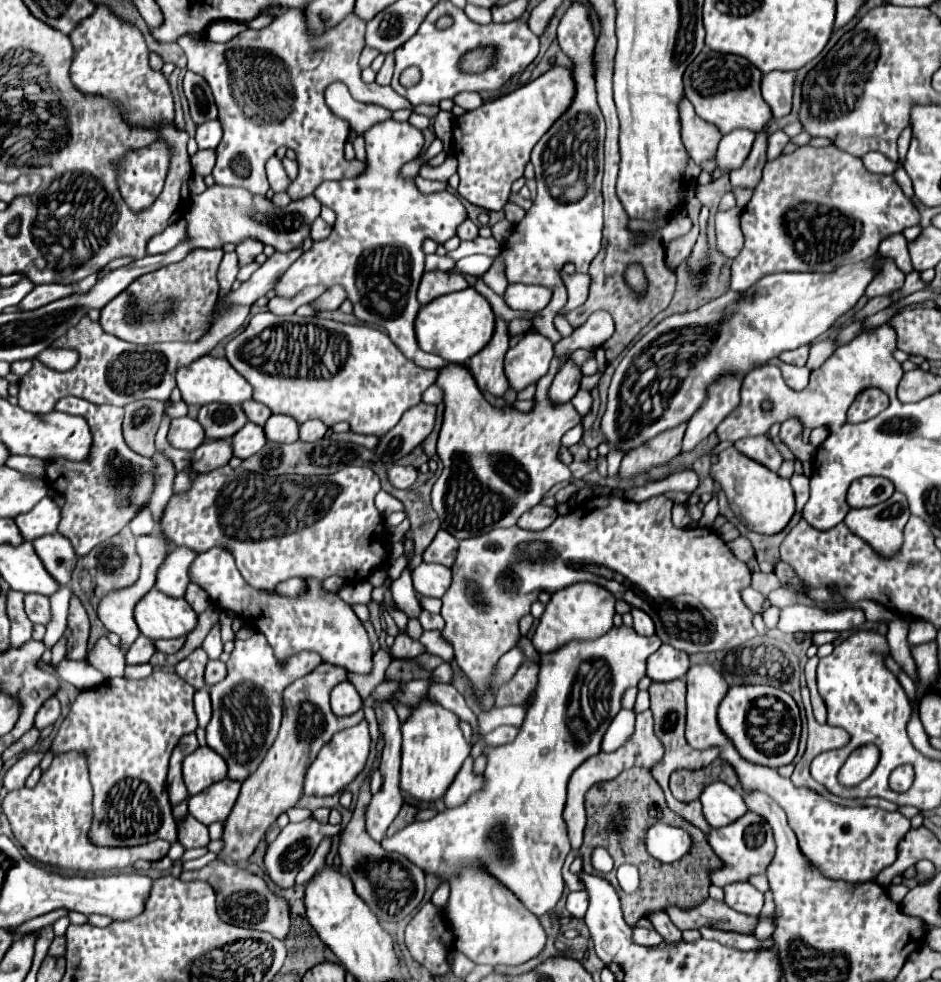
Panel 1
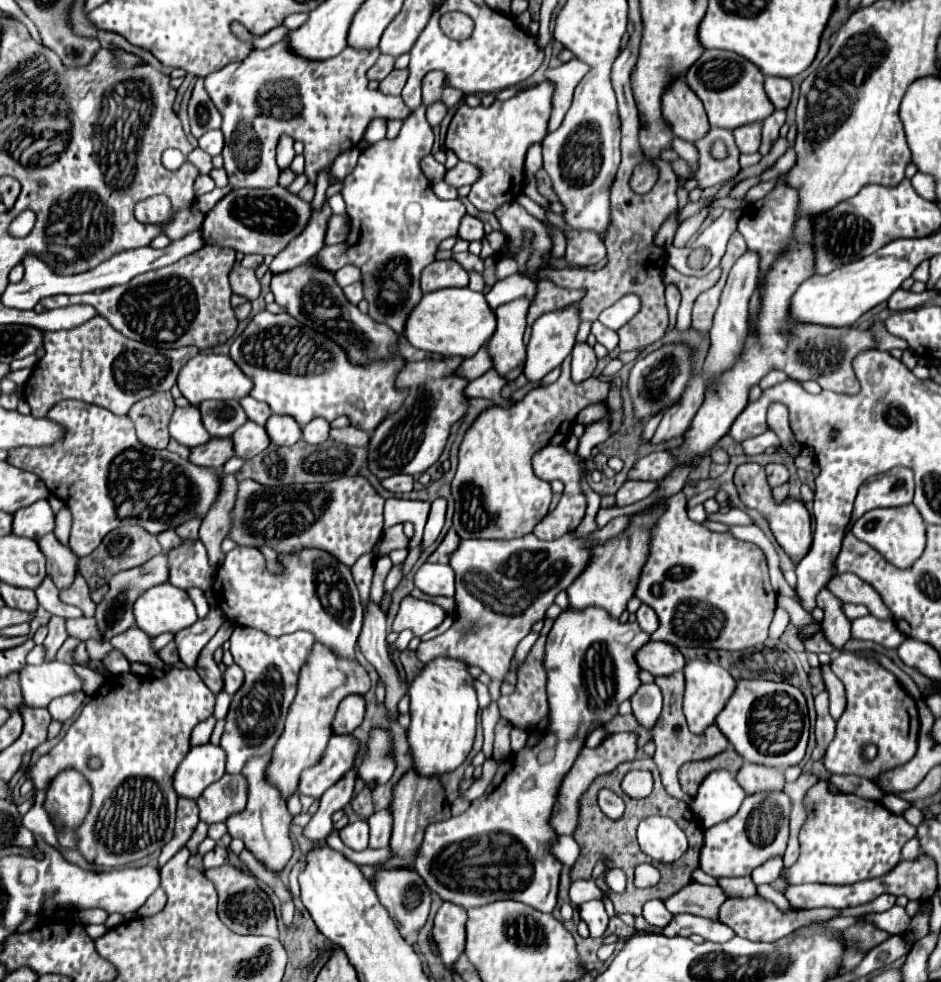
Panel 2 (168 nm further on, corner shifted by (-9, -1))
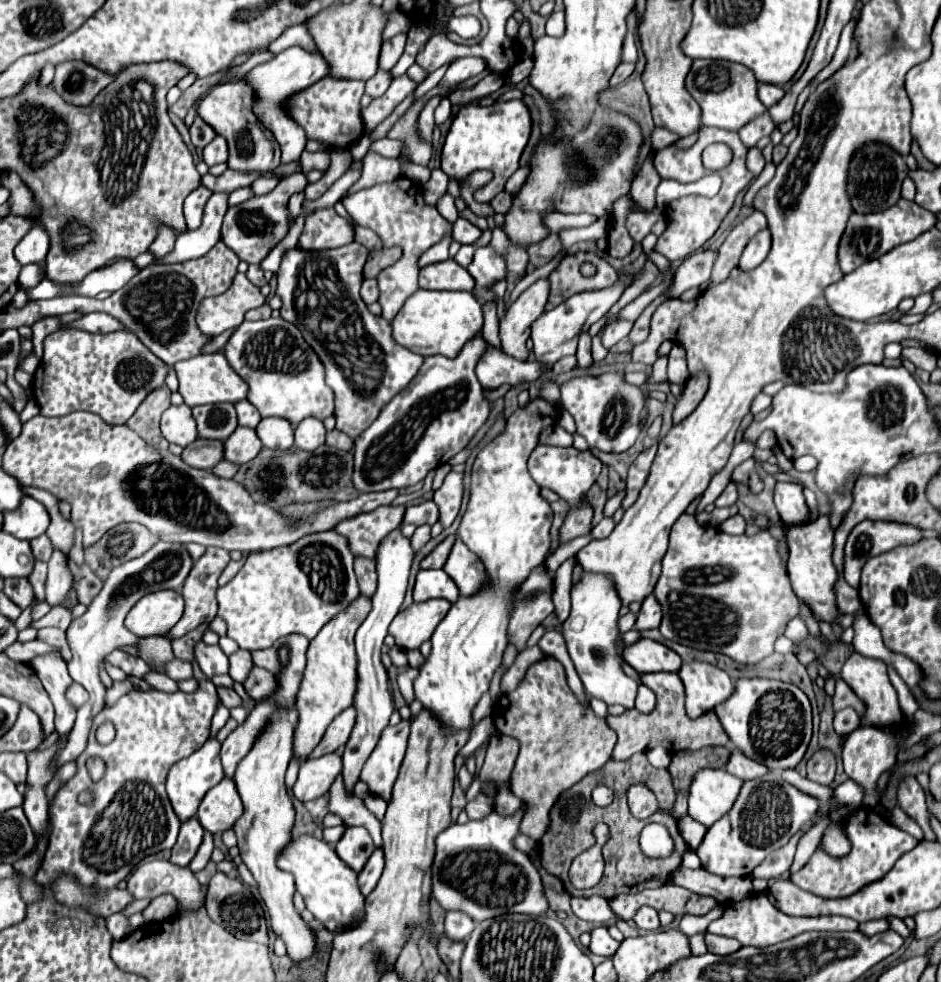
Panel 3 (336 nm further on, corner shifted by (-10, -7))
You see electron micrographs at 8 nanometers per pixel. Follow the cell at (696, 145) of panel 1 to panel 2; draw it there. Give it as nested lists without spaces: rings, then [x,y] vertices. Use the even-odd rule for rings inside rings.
[[[674,80],[674,84],[670,84],[662,94],[660,104],[664,122],[678,138],[696,142],[710,130],[702,102],[694,98],[694,92],[684,80]]]

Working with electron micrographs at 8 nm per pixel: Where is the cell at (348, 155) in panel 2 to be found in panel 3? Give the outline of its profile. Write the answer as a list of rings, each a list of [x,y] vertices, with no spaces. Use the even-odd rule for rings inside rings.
[[[319,208],[307,214],[297,248],[305,252],[339,248],[353,242],[353,236],[355,232],[351,222],[341,218],[333,208]]]

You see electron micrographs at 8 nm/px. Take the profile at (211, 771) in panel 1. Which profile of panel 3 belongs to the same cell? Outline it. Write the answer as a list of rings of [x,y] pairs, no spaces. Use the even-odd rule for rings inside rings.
[[[209,738],[197,752],[193,752],[189,758],[179,760],[169,770],[169,776],[167,776],[167,794],[169,794],[173,810],[175,810],[175,814],[179,816],[181,822],[185,822],[191,816],[195,816],[195,812],[199,808],[199,802],[203,800],[205,792],[225,778],[223,768],[221,768],[221,760],[219,760],[219,748],[221,748],[221,744],[215,738]]]

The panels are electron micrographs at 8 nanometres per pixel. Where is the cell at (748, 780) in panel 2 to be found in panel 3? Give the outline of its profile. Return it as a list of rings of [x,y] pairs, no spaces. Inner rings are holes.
[[[731,748],[731,760],[727,762],[727,772],[741,778],[741,780],[755,780],[767,774],[767,768],[763,764],[757,764],[755,760],[749,760],[743,756],[737,748]]]

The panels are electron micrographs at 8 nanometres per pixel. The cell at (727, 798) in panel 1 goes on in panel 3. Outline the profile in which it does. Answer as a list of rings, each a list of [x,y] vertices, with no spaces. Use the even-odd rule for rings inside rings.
[[[705,768],[697,772],[689,788],[689,816],[703,826],[713,826],[735,804],[743,782],[727,770]]]

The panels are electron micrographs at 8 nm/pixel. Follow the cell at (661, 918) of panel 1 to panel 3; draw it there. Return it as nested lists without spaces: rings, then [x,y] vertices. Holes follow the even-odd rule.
[[[643,906],[639,908],[639,912],[633,916],[635,924],[641,928],[641,930],[659,930],[661,928],[661,922],[659,922],[659,916],[657,916],[657,910],[655,908],[649,908],[649,906]]]

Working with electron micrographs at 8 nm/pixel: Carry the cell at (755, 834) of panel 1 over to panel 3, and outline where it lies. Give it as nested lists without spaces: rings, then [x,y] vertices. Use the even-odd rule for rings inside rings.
[[[775,772],[759,780],[747,780],[731,812],[707,830],[703,844],[697,848],[701,866],[717,876],[751,876],[773,850],[785,846],[795,832],[813,820],[817,808],[815,798],[799,792]]]

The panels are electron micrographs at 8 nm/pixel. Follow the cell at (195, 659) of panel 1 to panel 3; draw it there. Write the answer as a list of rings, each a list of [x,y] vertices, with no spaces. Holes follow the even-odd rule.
[[[217,686],[217,694],[219,694],[219,698],[223,700],[223,704],[227,706],[227,708],[233,708],[233,706],[241,706],[241,696],[233,690],[233,688],[223,688],[223,686]]]

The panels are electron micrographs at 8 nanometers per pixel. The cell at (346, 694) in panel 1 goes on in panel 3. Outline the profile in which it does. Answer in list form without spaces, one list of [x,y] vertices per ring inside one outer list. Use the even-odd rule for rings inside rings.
[[[349,706],[347,710],[343,710],[333,720],[333,724],[329,724],[323,740],[319,742],[319,748],[315,748],[315,752],[311,754],[311,758],[335,752],[339,746],[345,746],[347,740],[349,740],[349,736],[351,736],[351,730],[355,726],[355,720],[357,720],[357,712],[355,712],[353,706]]]

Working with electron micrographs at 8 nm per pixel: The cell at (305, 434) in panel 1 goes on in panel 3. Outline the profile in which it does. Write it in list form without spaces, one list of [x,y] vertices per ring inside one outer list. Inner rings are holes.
[[[307,418],[295,428],[295,446],[299,450],[317,450],[325,444],[325,426],[317,418]]]

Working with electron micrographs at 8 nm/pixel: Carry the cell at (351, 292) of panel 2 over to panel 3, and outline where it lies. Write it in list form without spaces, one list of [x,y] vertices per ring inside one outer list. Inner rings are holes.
[[[371,278],[371,280],[363,280],[363,286],[361,286],[361,298],[365,304],[373,304],[377,302],[377,296],[379,296],[379,288],[377,288],[377,280]]]

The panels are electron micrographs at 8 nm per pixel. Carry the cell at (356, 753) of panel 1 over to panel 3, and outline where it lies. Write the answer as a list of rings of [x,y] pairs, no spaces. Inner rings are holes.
[[[335,752],[307,760],[307,764],[301,764],[299,768],[299,778],[293,786],[293,796],[301,802],[307,802],[327,794],[335,778],[341,774],[341,768],[343,760]]]

